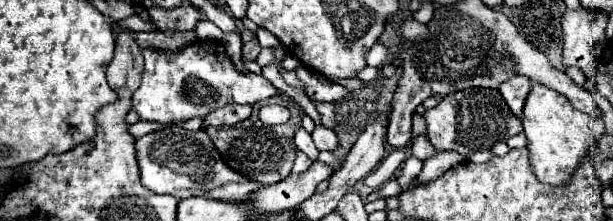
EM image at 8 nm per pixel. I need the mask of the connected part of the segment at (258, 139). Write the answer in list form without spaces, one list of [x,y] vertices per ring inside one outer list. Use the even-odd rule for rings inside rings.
[[[273,97],[273,99],[265,99],[257,105],[257,109],[251,113],[249,119],[233,125],[233,127],[205,127],[207,135],[213,139],[215,149],[219,151],[221,159],[225,161],[227,167],[231,167],[233,171],[245,175],[247,179],[255,179],[255,183],[261,185],[271,185],[277,183],[281,179],[285,179],[291,173],[293,167],[293,157],[295,157],[295,143],[293,143],[293,133],[295,129],[301,125],[301,117],[299,111],[293,107],[291,119],[283,125],[265,125],[259,119],[259,109],[263,105],[269,103],[283,103],[281,97]]]

